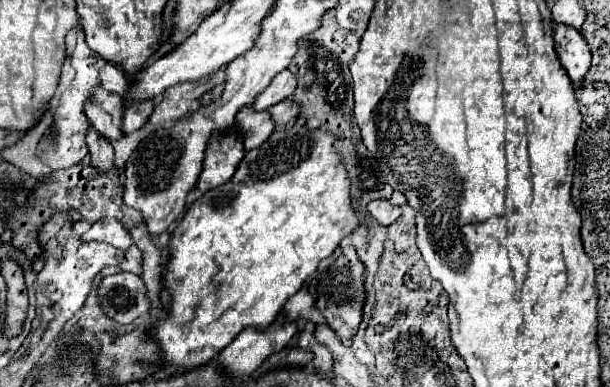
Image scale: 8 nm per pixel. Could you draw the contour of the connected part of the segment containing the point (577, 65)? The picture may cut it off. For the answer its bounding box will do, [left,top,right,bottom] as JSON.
[554,25,590,83]

